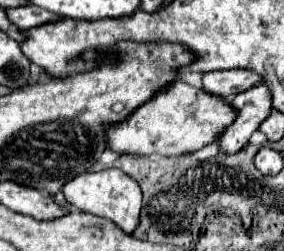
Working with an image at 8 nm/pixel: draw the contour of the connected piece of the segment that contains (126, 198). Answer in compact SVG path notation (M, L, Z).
M105 168L101 172L77 176L75 180L71 180L63 186L63 196L65 196L67 204L71 204L75 210L95 214L101 218L109 218L115 224L119 224L119 228L123 228L123 232L127 232L127 234L133 234L133 230L139 226L141 188L131 176L121 172L119 168Z

